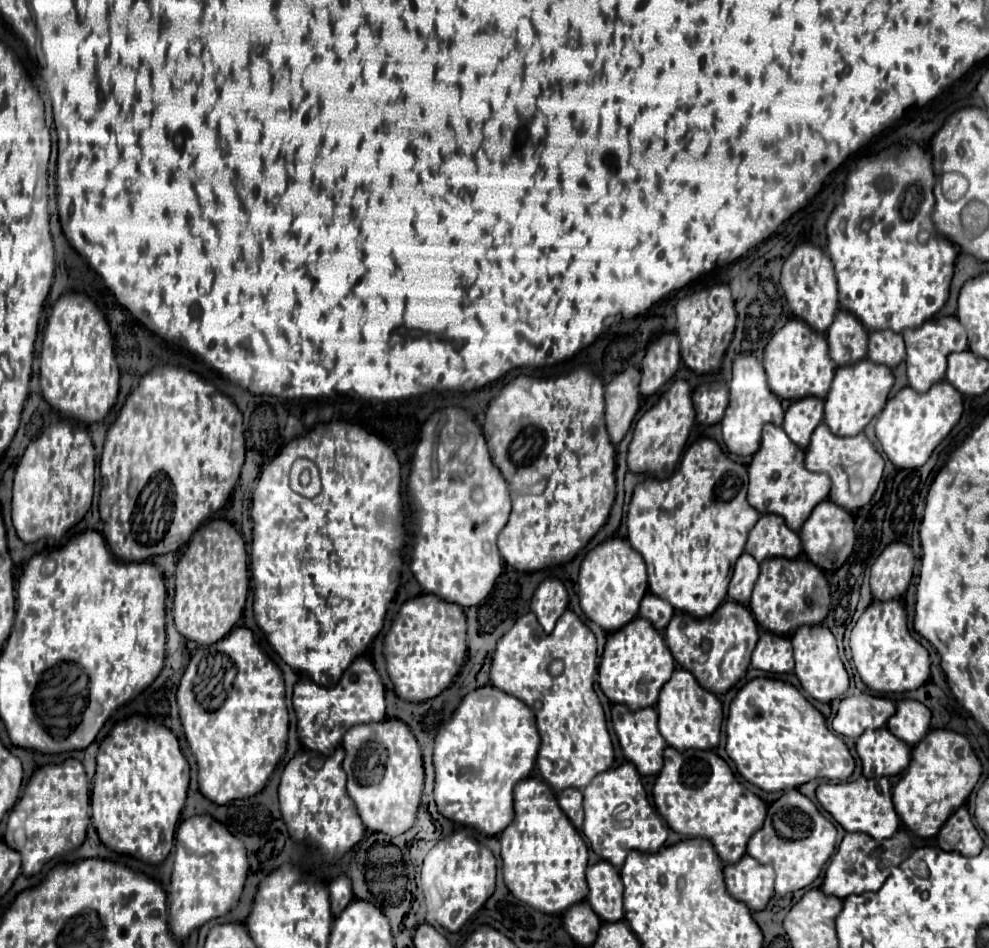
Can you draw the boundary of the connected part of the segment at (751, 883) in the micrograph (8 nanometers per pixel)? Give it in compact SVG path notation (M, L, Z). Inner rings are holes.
M749 854L735 864L727 864L723 874L729 894L745 902L751 910L763 910L773 896L775 870L771 864L761 864Z

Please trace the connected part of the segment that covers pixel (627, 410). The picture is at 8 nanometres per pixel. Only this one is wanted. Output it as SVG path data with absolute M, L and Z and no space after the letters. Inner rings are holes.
M635 366L619 372L605 388L605 424L613 444L619 444L639 410L641 372Z

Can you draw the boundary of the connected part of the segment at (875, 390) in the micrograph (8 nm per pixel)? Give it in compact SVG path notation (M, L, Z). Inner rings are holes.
M863 358L855 364L839 366L835 370L831 390L825 398L825 424L837 436L859 434L869 424L869 420L883 410L893 382L895 382L895 378L893 378L891 368L885 364L877 364L869 358Z

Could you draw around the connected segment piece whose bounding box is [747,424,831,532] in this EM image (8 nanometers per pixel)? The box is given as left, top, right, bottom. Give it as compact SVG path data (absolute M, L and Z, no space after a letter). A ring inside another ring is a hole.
M765 424L763 426L763 436L761 436L761 446L755 452L751 464L749 464L749 494L747 500L749 504L759 510L761 514L779 514L785 524L799 532L805 520L809 518L811 510L827 500L831 480L827 474L815 474L805 468L805 452L789 440L785 430L775 424Z

